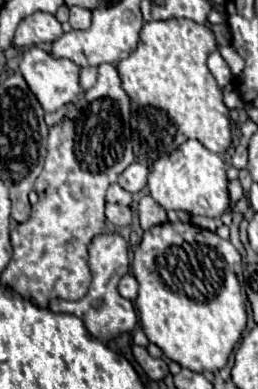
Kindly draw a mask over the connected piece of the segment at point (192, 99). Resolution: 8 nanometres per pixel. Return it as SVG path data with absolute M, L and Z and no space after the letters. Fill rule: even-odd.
M167 19L167 21L145 23L141 29L137 49L127 59L117 63L123 89L131 99L133 153L141 163L143 161L149 163L177 149L187 139L197 139L203 147L219 155L229 147L231 143L229 109L223 105L223 93L205 65L207 55L213 53L215 49L217 49L217 43L209 27L193 23L191 19Z

